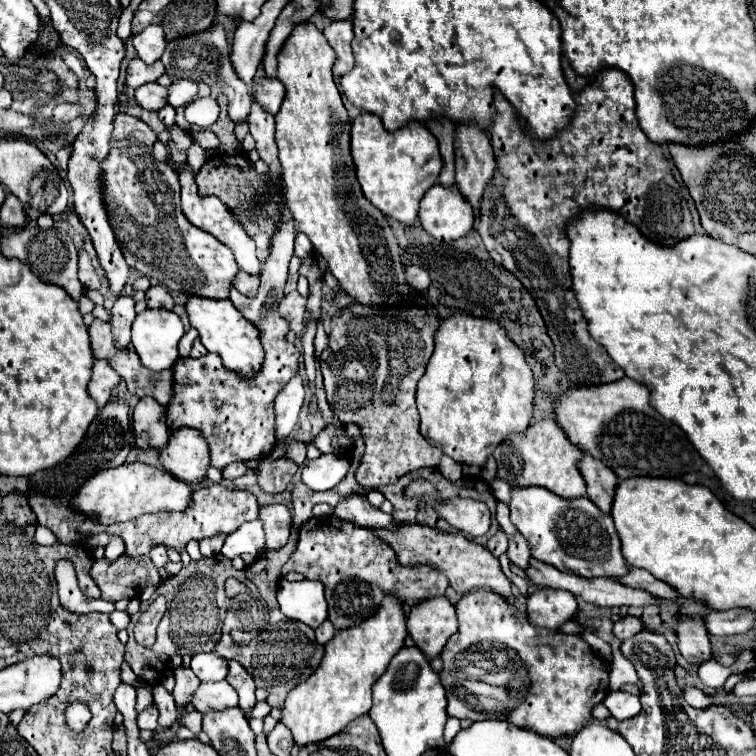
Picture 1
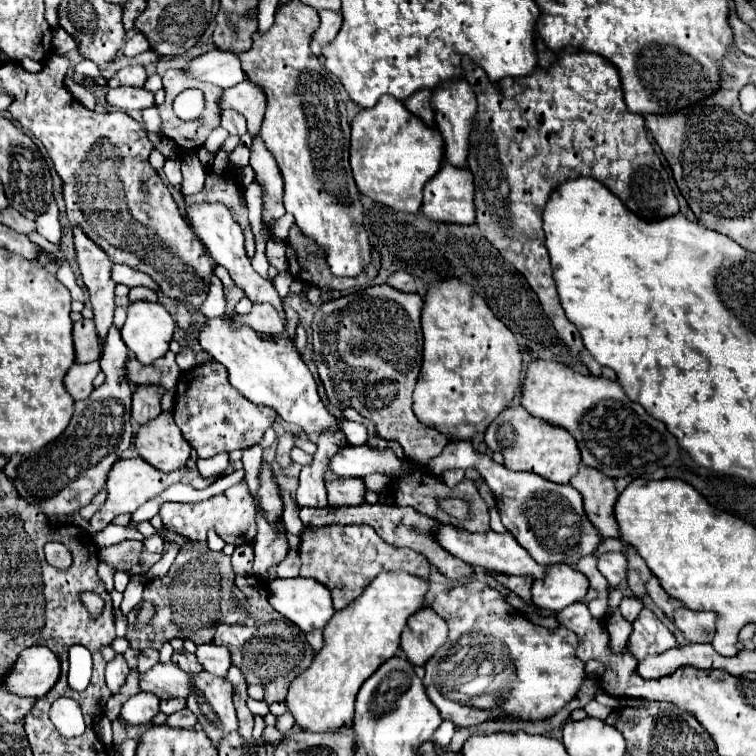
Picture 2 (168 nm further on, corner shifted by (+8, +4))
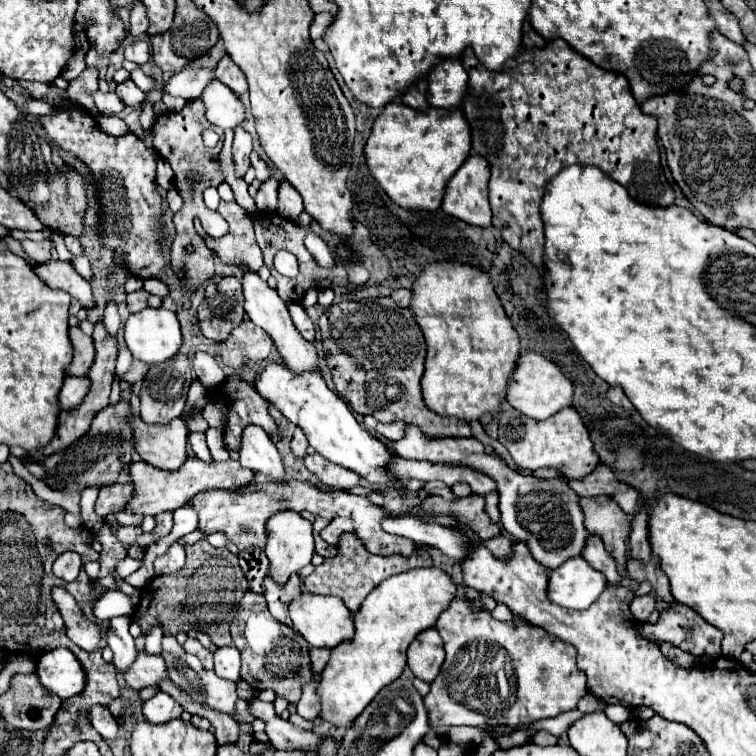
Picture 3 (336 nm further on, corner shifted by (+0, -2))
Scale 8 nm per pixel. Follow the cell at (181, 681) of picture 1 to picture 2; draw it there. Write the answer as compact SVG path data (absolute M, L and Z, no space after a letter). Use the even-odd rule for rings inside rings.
M178 650L178 652L174 652L172 662L178 664L178 666L180 666L184 672L188 672L188 674L196 674L196 672L202 670L202 664L198 664L196 654L188 654L186 650Z

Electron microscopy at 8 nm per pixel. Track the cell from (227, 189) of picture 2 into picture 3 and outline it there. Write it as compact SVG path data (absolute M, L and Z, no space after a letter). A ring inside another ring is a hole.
M220 202L218 212L230 224L228 234L222 238L208 238L208 234L202 230L202 226L194 224L198 234L220 256L222 262L244 264L246 268L258 272L264 266L264 262L262 262L262 250L258 248L256 238L254 238L252 218L236 202Z

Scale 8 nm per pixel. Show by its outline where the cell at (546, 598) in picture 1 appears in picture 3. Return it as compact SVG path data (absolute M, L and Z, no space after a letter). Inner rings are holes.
M582 556L548 572L548 600L570 610L588 608L606 588L602 572L594 570Z

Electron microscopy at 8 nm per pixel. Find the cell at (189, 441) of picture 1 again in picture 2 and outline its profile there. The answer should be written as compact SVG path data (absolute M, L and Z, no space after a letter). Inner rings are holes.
M162 412L150 424L140 426L134 436L134 446L148 464L162 472L180 470L190 458L190 444L174 424L172 412Z

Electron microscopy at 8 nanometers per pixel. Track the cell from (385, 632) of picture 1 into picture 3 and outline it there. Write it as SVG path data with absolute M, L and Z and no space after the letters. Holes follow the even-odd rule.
M422 568L422 570L408 570L402 572L398 576L390 576L388 580L380 582L362 602L360 610L352 614L354 620L354 636L346 642L342 642L342 646L336 646L332 650L330 662L326 664L326 668L320 674L320 682L316 688L316 694L320 696L320 720L322 722L330 722L336 728L348 728L358 714L372 702L372 698L390 682L394 682L404 666L406 666L406 650L410 646L410 642L426 628L434 626L438 614L446 608L446 604L450 604L450 600L456 594L456 586L450 582L448 574L442 572L440 568Z

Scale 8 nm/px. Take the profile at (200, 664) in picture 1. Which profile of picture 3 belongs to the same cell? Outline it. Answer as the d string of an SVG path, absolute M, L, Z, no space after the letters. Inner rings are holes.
M224 646L214 652L214 672L228 680L240 680L240 650L236 646Z

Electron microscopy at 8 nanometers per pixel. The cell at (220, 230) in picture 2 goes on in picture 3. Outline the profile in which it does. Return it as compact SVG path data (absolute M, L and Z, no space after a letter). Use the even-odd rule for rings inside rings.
M242 268L242 274L244 274L244 280L242 280L242 292L244 292L244 308L246 308L246 314L250 316L250 320L264 328L276 342L276 348L282 356L282 360L286 362L286 366L294 372L294 374L300 374L300 372L306 372L306 370L318 370L318 354L316 354L316 348L314 344L306 342L300 332L296 330L292 318L290 318L290 312L284 304L284 300L278 296L276 290L272 290L256 272L252 270L246 270Z

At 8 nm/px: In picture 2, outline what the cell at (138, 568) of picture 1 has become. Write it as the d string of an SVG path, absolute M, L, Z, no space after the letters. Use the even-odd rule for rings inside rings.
M124 540L124 542L118 542L118 544L110 546L110 548L102 548L100 558L104 562L112 564L116 570L128 572L128 564L138 564L140 550L142 550L142 542Z

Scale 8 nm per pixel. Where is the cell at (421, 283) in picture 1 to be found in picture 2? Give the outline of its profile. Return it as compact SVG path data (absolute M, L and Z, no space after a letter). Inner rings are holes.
M394 272L388 282L388 286L392 286L394 290L400 290L400 292L416 292L416 284L414 284L414 278L406 272Z

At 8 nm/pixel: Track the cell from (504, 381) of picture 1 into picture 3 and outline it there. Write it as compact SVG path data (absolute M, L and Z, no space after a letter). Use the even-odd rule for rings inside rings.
M432 262L426 264L424 272L414 282L412 294L414 298L410 310L414 310L428 348L426 370L422 376L422 392L428 410L438 416L458 418L464 422L480 420L484 414L498 414L500 404L506 400L510 374L514 374L518 366L520 342L488 276L468 264Z

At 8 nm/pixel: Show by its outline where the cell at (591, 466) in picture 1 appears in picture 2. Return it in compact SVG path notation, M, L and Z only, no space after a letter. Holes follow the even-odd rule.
M582 466L580 472L570 480L570 484L582 494L584 510L600 538L618 538L618 522L614 518L614 504L618 492L614 480L598 472L596 468Z

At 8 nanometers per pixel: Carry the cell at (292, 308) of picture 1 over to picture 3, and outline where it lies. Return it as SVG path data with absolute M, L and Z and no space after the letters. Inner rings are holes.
M242 320L232 330L230 338L220 346L220 354L232 368L238 368L242 358L262 362L270 356L272 350L274 350L274 340L270 338L270 334L254 326L254 322L250 320Z

